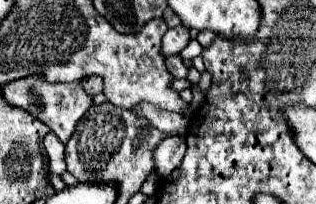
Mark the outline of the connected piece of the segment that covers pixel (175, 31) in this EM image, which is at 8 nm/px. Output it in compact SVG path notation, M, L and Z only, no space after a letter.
M184 25L172 27L166 31L166 35L162 39L162 51L164 51L164 55L176 55L188 45L188 41L190 41L190 31Z

